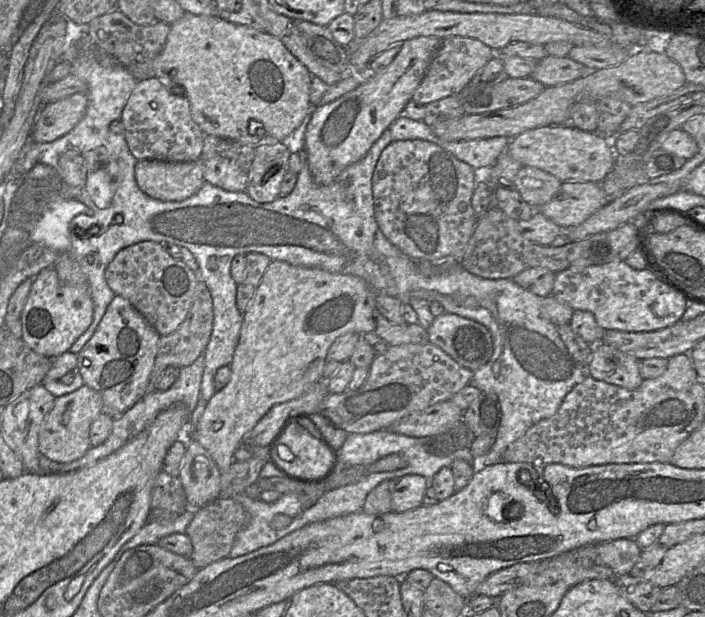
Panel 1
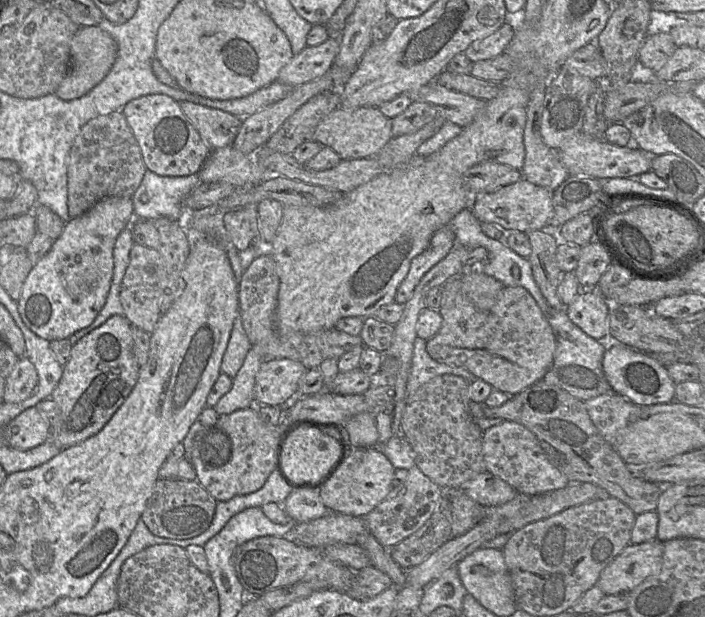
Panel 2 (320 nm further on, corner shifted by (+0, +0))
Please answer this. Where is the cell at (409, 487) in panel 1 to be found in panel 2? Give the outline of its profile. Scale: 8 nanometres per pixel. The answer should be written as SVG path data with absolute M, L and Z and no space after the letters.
M379 447L351 448L341 466L318 488L323 504L330 512L363 518L392 490L395 468Z

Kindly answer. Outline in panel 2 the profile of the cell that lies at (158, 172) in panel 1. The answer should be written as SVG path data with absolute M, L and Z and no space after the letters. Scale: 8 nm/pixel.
M109 196L64 224L61 235L54 240L49 252L33 266L28 274L17 302L23 323L33 333L48 341L67 339L94 321L103 308L110 289L116 238L125 228L130 228L134 220L136 219L134 219L131 197Z

